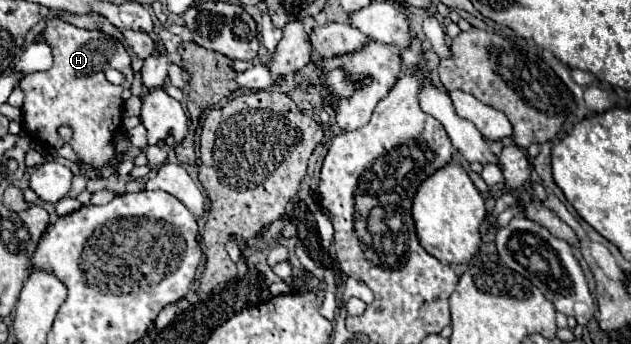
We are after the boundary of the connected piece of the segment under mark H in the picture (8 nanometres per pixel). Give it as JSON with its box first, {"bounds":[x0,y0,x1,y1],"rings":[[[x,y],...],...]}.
{"bounds":[19,17,133,169],"rings":[[[53,17],[45,23],[43,31],[37,33],[33,37],[33,41],[43,41],[51,47],[53,51],[53,65],[47,71],[41,73],[27,73],[21,77],[19,87],[25,93],[25,103],[23,103],[23,129],[43,147],[63,147],[63,137],[59,135],[59,127],[67,125],[73,131],[73,139],[71,139],[71,147],[77,153],[77,157],[83,163],[89,163],[97,169],[107,169],[117,165],[117,151],[115,151],[115,143],[113,137],[117,133],[117,129],[121,127],[123,121],[123,99],[121,93],[125,87],[117,87],[111,85],[103,71],[105,67],[113,67],[117,71],[121,71],[125,75],[125,83],[133,83],[133,71],[131,71],[131,57],[125,51],[121,41],[115,41],[111,37],[107,37],[101,31],[87,31],[87,29],[79,29],[73,27],[65,21],[61,21],[59,17]]]}

